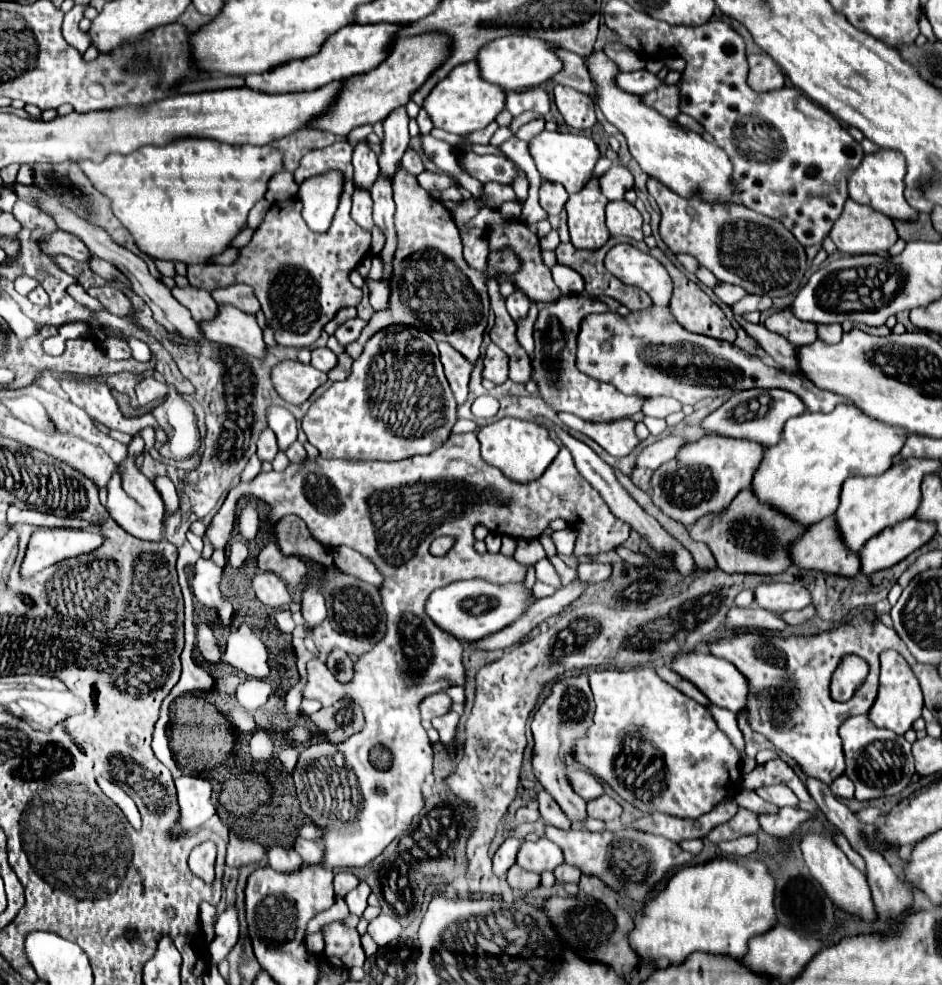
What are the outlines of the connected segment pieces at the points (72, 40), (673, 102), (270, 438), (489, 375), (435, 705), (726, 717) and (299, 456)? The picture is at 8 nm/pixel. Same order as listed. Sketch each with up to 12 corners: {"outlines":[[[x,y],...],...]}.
{"outlines":[[[75,5],[63,21],[63,37],[85,53],[91,35],[79,29],[83,7]],[[659,85],[641,95],[641,103],[667,119],[677,109],[677,85]],[[265,429],[257,441],[257,457],[273,461],[277,447],[275,433]],[[497,345],[485,353],[483,377],[505,383],[509,357]],[[445,693],[429,695],[421,703],[421,719],[445,715],[451,699]],[[711,703],[715,723],[743,753],[745,741],[737,727],[737,715]],[[299,441],[283,453],[289,461],[303,461],[307,457]]]}

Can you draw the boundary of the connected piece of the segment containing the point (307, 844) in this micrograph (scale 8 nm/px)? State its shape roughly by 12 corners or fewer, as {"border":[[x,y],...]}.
{"border":[[303,837],[295,849],[305,863],[321,863],[325,855],[319,843]]}

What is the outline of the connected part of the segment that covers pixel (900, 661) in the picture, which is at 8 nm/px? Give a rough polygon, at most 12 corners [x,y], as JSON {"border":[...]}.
{"border":[[883,651],[869,719],[903,735],[921,717],[923,693],[909,663]]}

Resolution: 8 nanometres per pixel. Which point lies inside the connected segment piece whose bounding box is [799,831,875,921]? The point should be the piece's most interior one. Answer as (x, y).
(846, 885)

